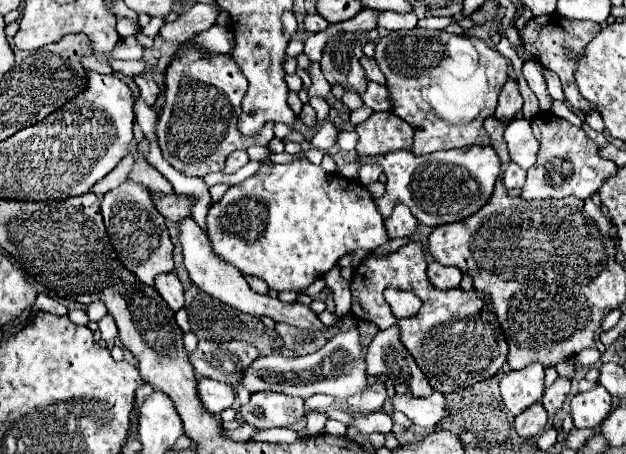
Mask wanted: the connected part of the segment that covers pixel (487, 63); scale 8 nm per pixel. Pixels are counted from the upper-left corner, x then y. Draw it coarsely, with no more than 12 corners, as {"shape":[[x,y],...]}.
{"shape":[[412,28],[374,60],[412,154],[490,144],[508,60]]}

